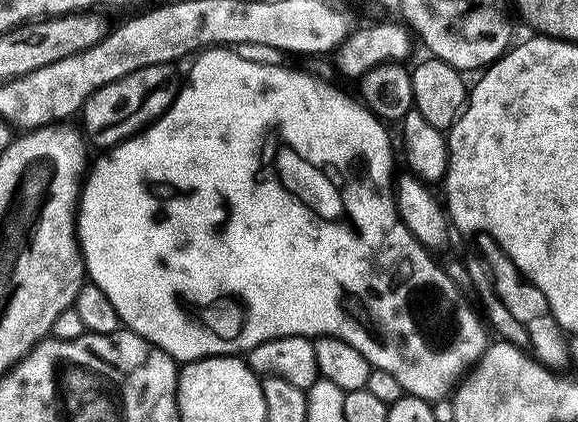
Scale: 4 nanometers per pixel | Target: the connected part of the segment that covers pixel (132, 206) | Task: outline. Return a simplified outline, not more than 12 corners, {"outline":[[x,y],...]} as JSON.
{"outline":[[202,50],[100,152],[90,284],[179,363],[336,337],[448,396],[489,338],[388,126]]}

